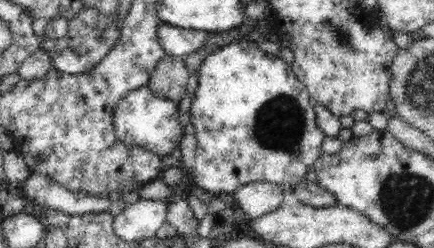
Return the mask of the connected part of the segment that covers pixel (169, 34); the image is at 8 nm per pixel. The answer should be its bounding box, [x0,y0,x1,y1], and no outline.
[157,21,208,57]

